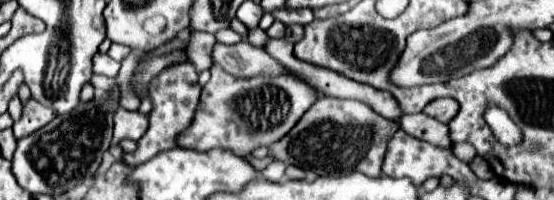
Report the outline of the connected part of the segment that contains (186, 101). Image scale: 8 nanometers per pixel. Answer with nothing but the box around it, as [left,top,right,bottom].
[123,60,201,166]

